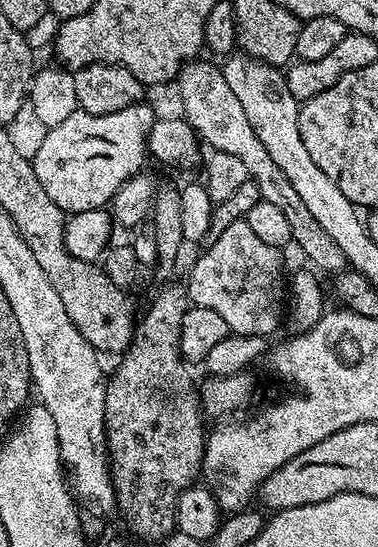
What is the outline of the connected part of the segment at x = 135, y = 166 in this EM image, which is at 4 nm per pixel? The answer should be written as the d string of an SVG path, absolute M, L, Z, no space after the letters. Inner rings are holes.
M142 101L127 105L122 111L115 113L103 113L102 115L92 115L86 111L77 110L67 117L67 121L48 128L44 132L41 144L37 147L37 152L32 152L31 162L35 169L35 177L39 179L39 185L47 191L47 197L59 209L66 213L74 211L90 211L92 207L104 208L112 200L113 195L129 180L130 175L136 175L142 170L141 167L147 160L147 142L149 140L149 130L154 125L155 114Z

